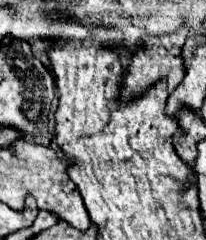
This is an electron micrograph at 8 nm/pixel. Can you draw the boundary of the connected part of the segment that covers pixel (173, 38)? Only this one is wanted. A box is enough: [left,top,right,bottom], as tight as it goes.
[122,27,188,99]

